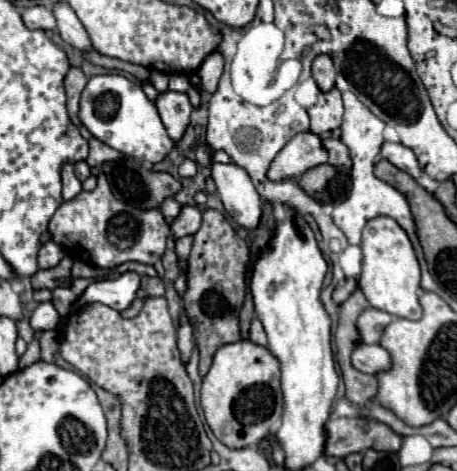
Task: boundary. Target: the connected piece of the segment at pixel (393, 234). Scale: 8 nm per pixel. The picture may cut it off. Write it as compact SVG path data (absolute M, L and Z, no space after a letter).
M376 217L368 221L362 231L362 277L360 289L364 297L374 309L386 311L394 317L402 319L420 319L422 307L418 303L418 289L420 289L420 265L416 261L412 243L404 229L390 217Z

